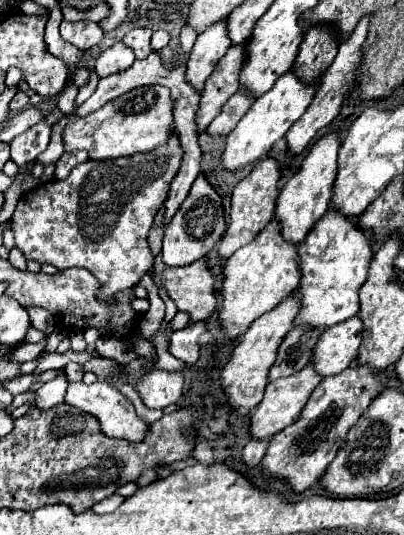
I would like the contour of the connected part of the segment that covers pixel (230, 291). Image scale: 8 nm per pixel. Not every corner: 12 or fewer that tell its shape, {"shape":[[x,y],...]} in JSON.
{"shape":[[280,222],[226,260],[218,316],[232,340],[300,282]]}

